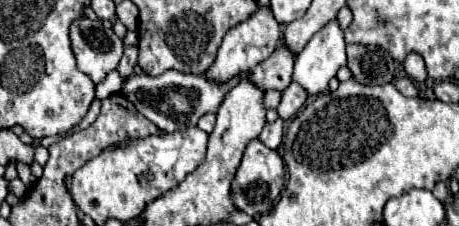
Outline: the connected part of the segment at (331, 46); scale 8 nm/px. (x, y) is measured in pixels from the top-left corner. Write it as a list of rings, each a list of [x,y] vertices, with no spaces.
[[[338,20],[328,22],[298,54],[294,64],[294,82],[298,82],[310,96],[328,90],[328,82],[338,68],[346,64],[346,40]]]

